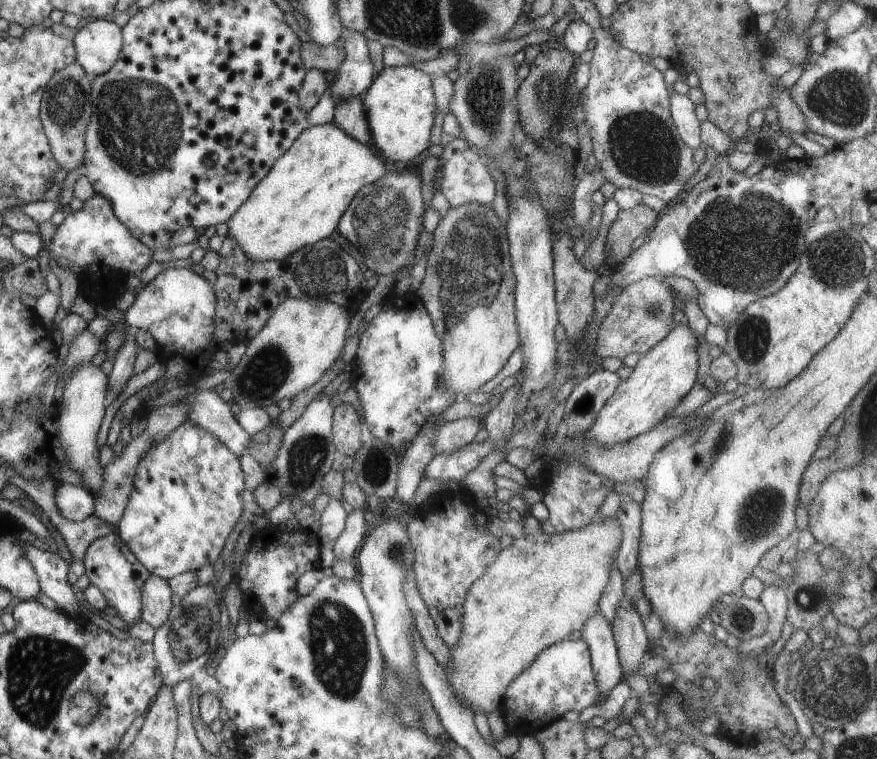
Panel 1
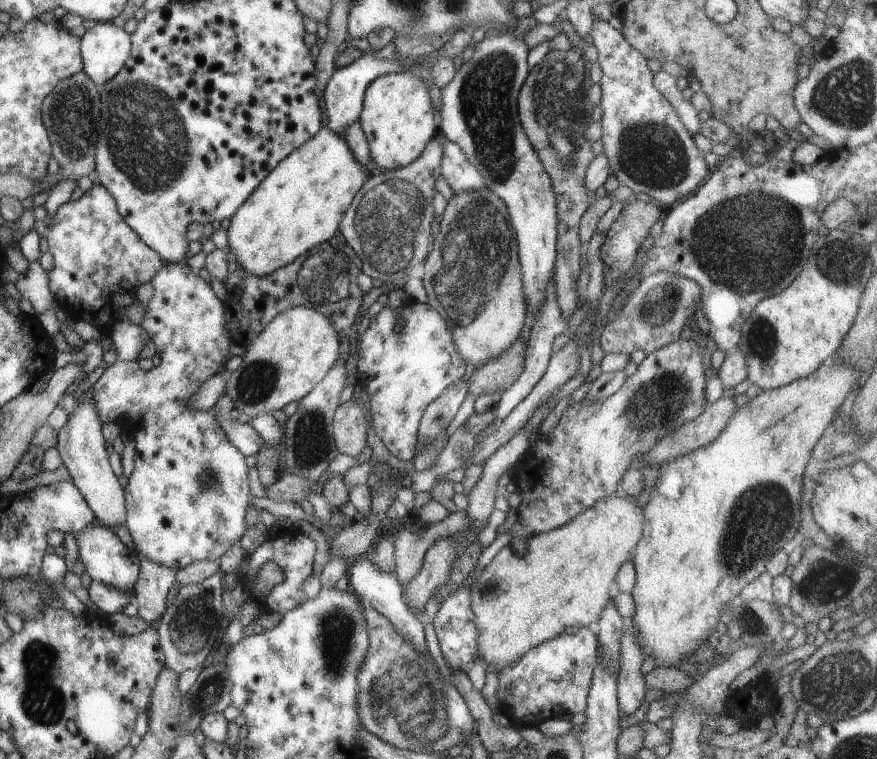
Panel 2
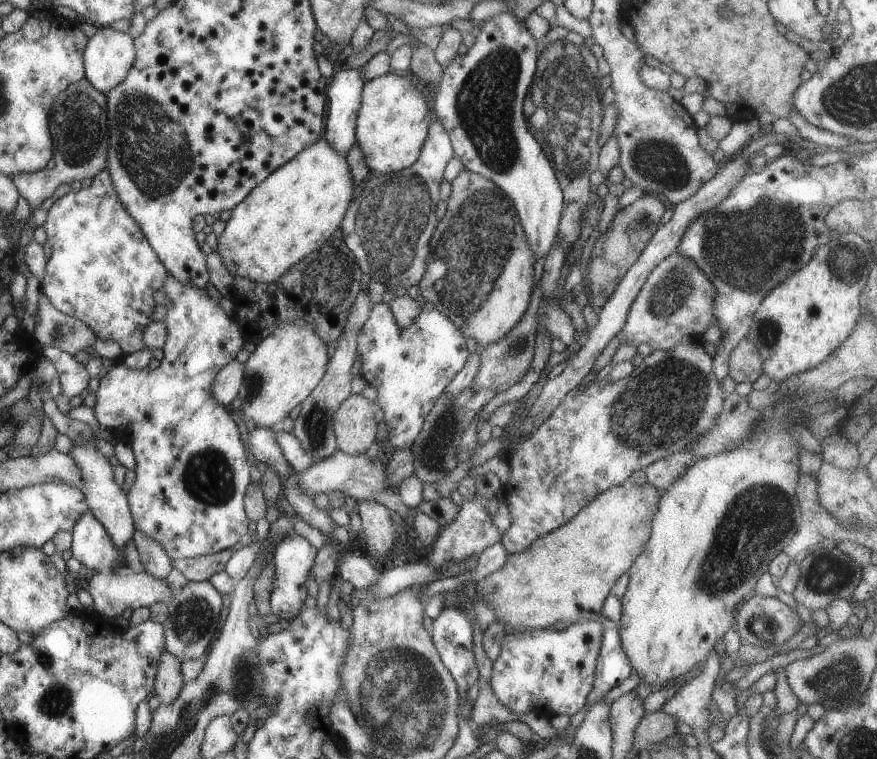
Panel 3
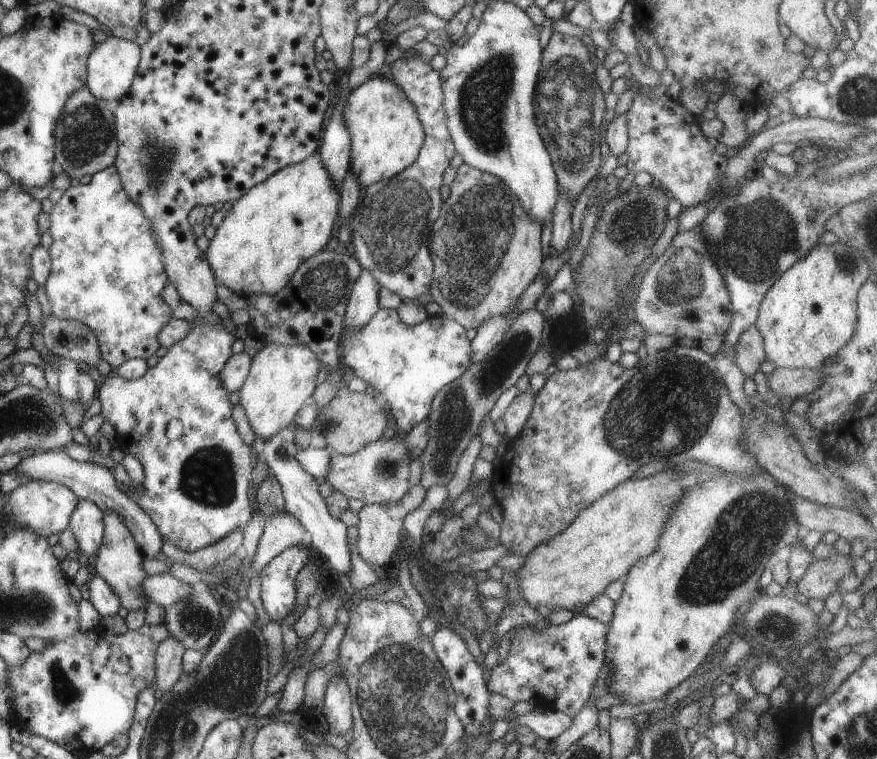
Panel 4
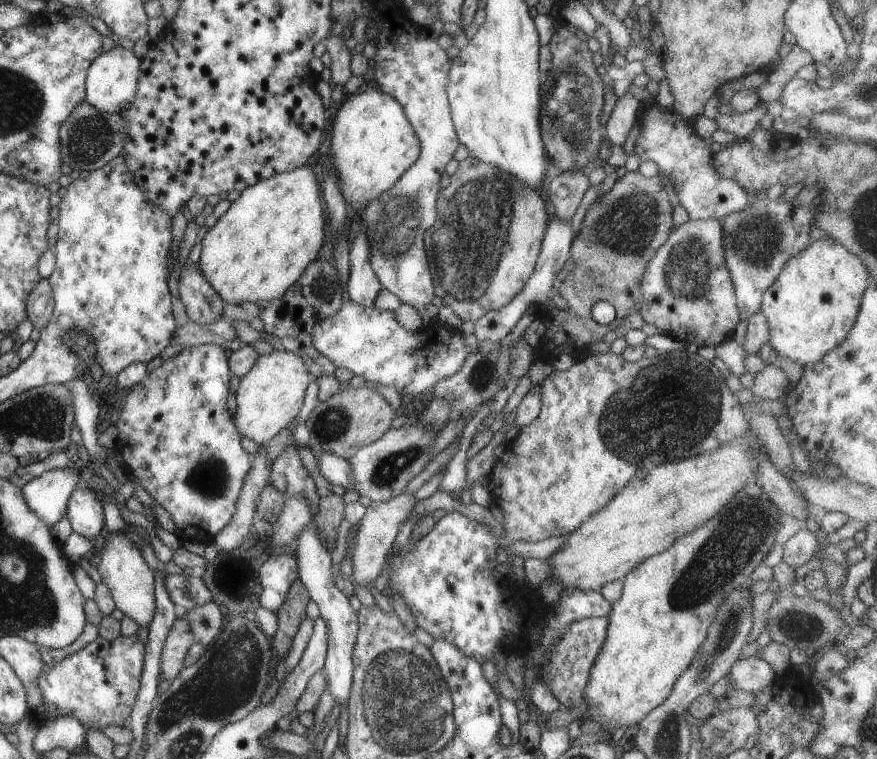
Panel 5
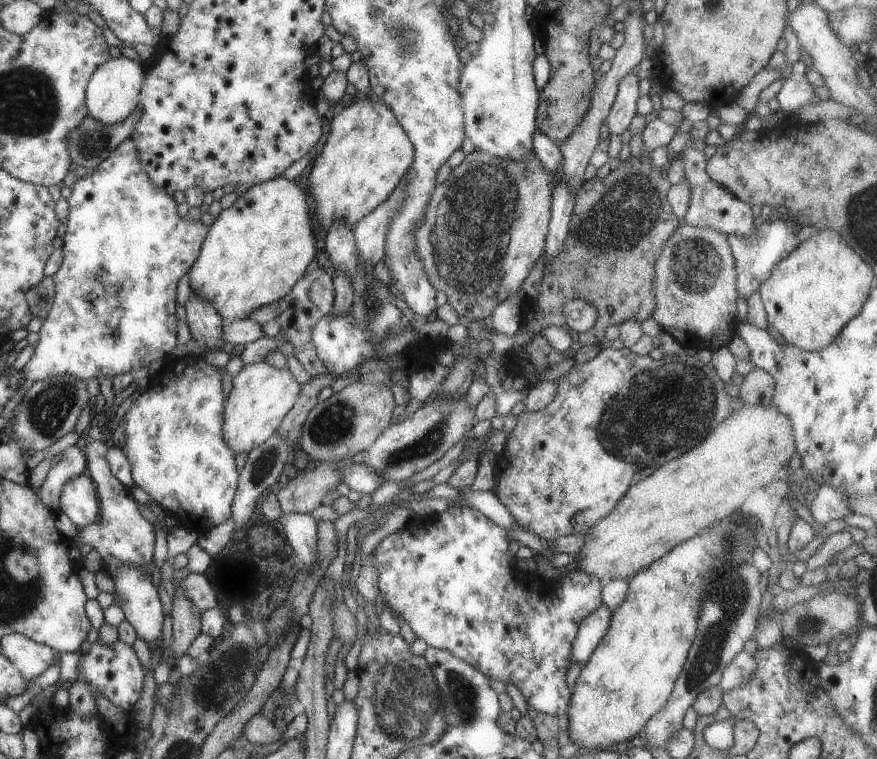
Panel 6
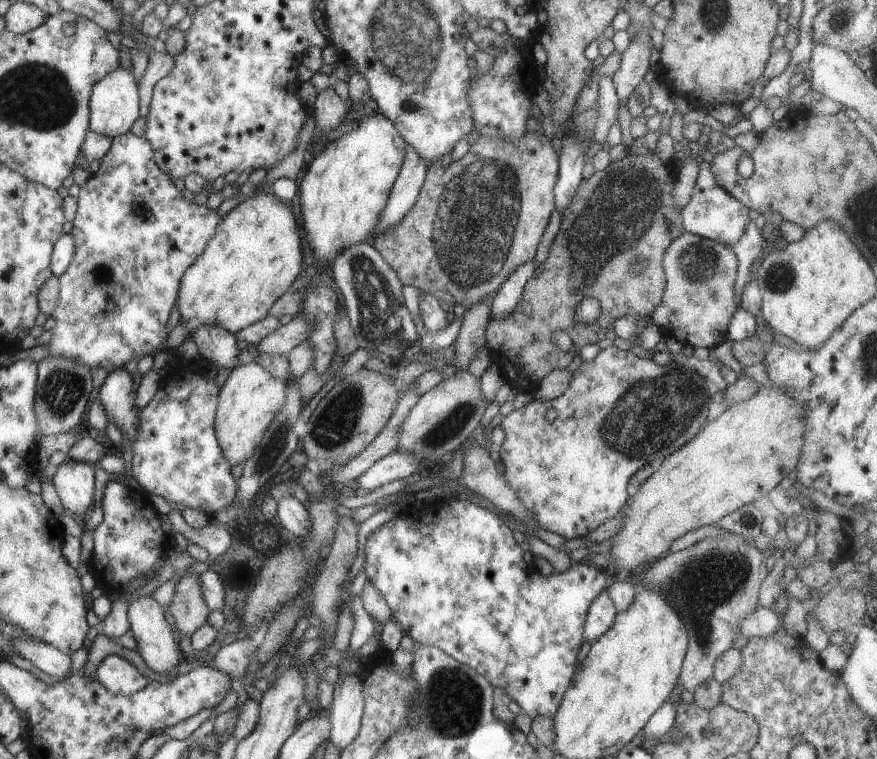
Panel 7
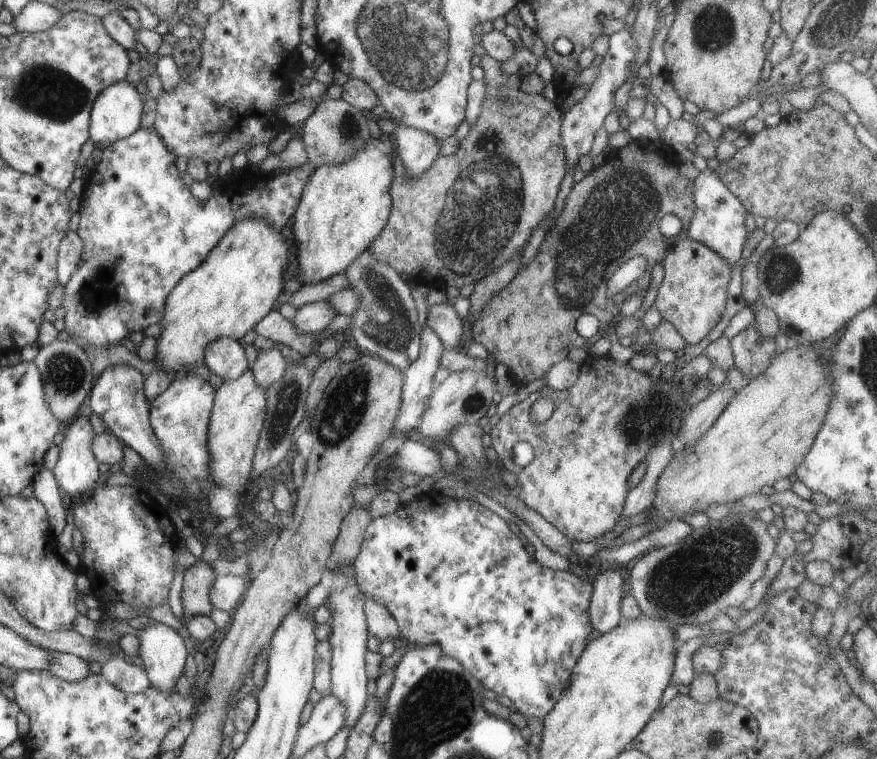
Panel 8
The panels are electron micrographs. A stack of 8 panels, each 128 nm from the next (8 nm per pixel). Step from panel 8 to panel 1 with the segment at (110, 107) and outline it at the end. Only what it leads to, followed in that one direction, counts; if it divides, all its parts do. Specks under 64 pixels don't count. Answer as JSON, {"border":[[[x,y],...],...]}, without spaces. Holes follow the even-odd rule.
{"border":[[[94,19],[77,29],[72,40],[74,60],[93,76],[105,73],[121,49],[121,34],[112,21]]]}

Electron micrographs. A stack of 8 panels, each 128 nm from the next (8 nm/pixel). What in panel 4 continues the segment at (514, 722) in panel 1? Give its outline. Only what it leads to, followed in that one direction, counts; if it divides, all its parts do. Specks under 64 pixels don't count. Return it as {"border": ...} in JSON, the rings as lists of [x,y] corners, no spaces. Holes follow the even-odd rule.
{"border":[[[582,615],[544,629],[513,627],[509,652],[490,672],[486,690],[506,697],[511,703],[532,702],[535,709],[558,711],[573,717],[593,692],[606,650],[607,626]]]}

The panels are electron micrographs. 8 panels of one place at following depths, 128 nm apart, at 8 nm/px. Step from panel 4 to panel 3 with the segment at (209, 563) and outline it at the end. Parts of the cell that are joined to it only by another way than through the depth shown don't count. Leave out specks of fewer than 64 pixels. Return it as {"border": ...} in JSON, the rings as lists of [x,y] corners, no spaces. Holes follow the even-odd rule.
{"border":[[[240,542],[211,555],[200,555],[189,559],[171,561],[172,568],[179,571],[181,576],[188,582],[208,581],[213,574],[224,571],[224,565],[230,556],[242,547],[243,543]]]}

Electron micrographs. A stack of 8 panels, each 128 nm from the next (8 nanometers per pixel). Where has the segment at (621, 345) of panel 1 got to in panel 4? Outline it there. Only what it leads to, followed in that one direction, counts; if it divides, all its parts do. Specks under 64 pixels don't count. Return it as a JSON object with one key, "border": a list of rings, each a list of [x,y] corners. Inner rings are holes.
{"border":[[[698,226],[683,233],[677,232],[669,246],[658,258],[653,258],[653,260],[653,264],[647,268],[641,278],[639,290],[635,294],[635,302],[631,306],[632,322],[643,329],[645,336],[662,335],[673,339],[683,337],[700,342],[714,334],[723,335],[731,321],[728,293],[717,268],[708,258],[706,245],[700,238]]]}

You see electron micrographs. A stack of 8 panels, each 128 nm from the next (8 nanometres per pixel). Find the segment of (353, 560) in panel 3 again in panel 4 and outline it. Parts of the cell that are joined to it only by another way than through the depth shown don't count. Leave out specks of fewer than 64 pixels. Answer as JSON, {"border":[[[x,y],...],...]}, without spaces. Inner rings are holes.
{"border":[[[289,424],[270,438],[263,439],[260,459],[265,462],[268,472],[277,480],[284,499],[284,511],[293,516],[305,531],[311,535],[311,550],[323,558],[324,564],[335,576],[347,575],[351,569],[345,527],[338,519],[333,519],[327,511],[325,502],[318,492],[320,481],[306,474],[294,460],[296,446],[293,443],[293,424]]]}

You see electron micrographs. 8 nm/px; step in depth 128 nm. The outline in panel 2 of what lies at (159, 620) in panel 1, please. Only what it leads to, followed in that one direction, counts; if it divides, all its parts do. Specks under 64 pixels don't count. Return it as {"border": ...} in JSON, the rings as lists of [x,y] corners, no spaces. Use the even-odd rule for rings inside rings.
{"border":[[[140,558],[137,581],[132,587],[136,616],[144,622],[153,623],[166,610],[167,593],[173,586],[175,572],[169,568]]]}

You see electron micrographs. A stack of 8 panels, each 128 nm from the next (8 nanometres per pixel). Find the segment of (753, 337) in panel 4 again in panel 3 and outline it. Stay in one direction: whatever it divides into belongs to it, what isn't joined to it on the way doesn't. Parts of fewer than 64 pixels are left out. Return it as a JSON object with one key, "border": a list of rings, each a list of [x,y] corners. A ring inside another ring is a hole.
{"border":[[[743,338],[728,357],[728,376],[737,383],[753,383],[762,374],[755,348]]]}

